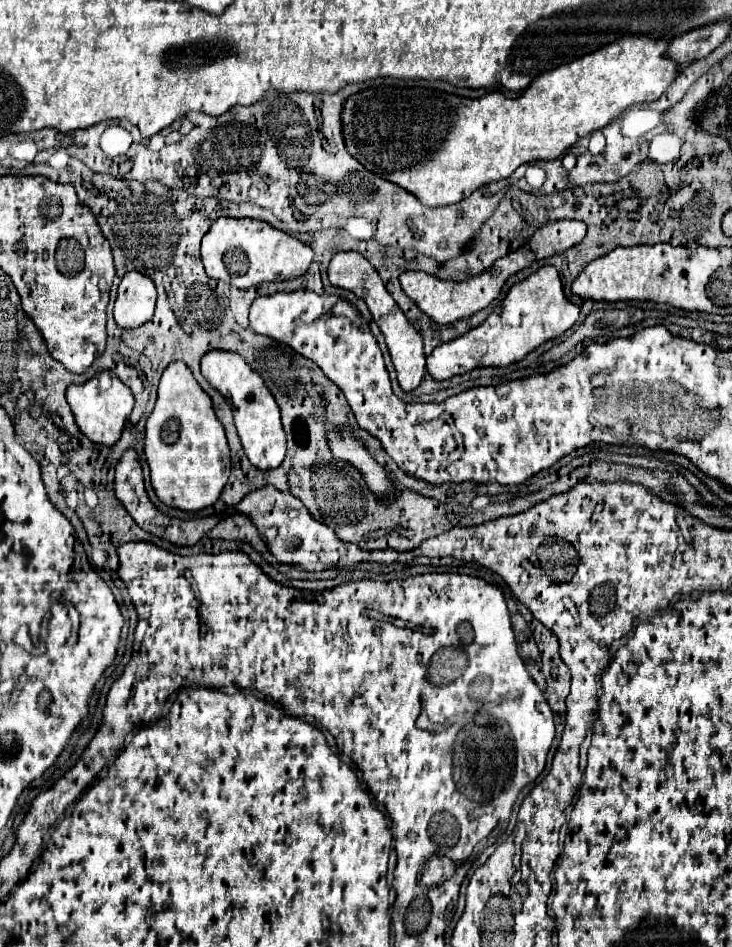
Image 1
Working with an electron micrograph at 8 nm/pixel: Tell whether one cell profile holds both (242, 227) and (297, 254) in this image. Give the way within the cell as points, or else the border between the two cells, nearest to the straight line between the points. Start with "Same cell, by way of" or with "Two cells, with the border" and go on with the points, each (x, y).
Same cell, by way of (249, 242), (278, 262)

